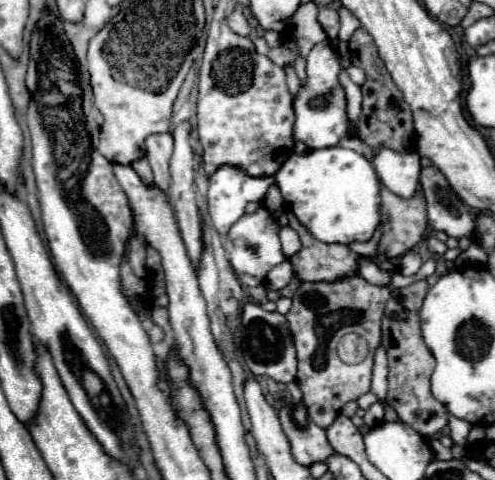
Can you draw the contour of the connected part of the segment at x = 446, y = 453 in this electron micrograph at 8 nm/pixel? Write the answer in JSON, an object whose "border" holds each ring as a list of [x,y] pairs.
{"border":[[[431,439],[429,445],[431,445],[431,449],[433,449],[433,459],[437,459],[437,461],[451,461],[451,459],[455,459],[453,453],[451,453],[451,449],[443,447],[443,445],[439,443],[439,439]]]}

